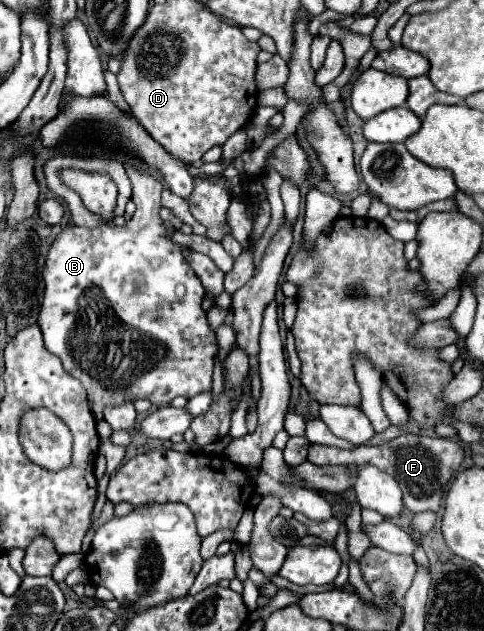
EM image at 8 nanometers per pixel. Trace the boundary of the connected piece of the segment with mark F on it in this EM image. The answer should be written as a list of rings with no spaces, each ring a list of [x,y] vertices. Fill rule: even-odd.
[[[405,435],[385,441],[381,445],[357,447],[355,451],[345,451],[327,445],[311,445],[307,461],[315,465],[345,465],[345,463],[355,463],[357,467],[373,465],[389,473],[399,483],[405,507],[413,513],[421,513],[421,511],[439,511],[441,499],[455,473],[461,469],[463,457],[465,457],[463,447],[457,441],[443,437],[427,437],[427,435]]]

